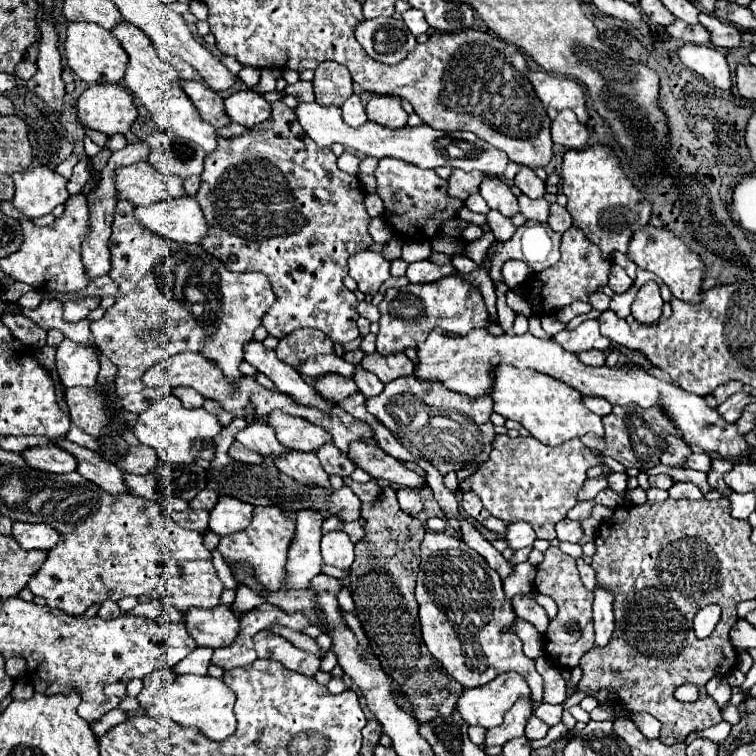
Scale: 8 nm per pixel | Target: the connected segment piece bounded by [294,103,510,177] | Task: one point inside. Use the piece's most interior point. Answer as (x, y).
(423, 146)

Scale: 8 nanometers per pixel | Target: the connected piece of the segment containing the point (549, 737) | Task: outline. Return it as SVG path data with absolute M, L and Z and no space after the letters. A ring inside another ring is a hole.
M560 722L549 728L545 738L540 740L528 740L532 749L538 749L550 745L552 742L558 740L560 737L568 733L568 729Z

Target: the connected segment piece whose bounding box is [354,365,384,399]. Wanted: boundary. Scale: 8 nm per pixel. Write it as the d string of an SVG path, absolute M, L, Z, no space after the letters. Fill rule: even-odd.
M360 365L356 367L356 373L354 373L354 381L356 381L356 385L358 385L358 389L370 399L370 397L374 397L374 395L378 395L380 391L382 391L382 383L378 381L378 377L376 375L372 375L372 373L368 373L366 369L362 369Z

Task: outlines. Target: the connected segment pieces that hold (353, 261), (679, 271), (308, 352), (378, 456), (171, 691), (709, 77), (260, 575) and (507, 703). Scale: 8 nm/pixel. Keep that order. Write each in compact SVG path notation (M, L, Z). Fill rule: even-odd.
M374 251L352 255L348 259L348 267L350 277L358 283L358 289L364 295L376 295L380 285L390 279L390 261Z
M644 225L642 229L634 231L630 245L628 245L628 257L640 269L656 273L670 287L670 291L676 299L682 299L682 301L688 301L688 303L700 301L700 285L702 285L702 277L704 277L704 263L672 231L662 229L662 227L654 227L654 225Z
M296 329L288 337L280 339L280 343L276 347L278 359L292 365L294 369L298 365L302 365L308 357L314 357L320 353L324 353L324 355L334 353L334 345L318 329Z
M354 441L346 455L356 467L370 473L372 479L386 479L390 483L398 483L410 489L426 487L426 485L420 485L420 477L416 477L416 473L412 473L410 469L404 469L404 465L400 465L394 457L390 457L382 449L364 445L362 441Z
M178 675L172 683L164 685L158 691L154 711L158 715L166 715L174 719L178 725L196 727L212 741L224 741L230 737L236 729L236 717L234 717L234 693L224 685L222 679L210 677L210 675Z
M688 43L678 49L678 55L688 69L696 71L708 83L723 90L729 90L732 87L732 77L730 77L726 57L716 47Z
M274 505L256 507L252 523L248 525L248 529L244 529L244 531L240 531L236 535L222 537L220 545L218 545L218 551L222 553L224 563L228 567L236 565L240 561L248 563L254 577L260 581L260 585L266 591L278 591L282 575L284 575L284 561L286 561L292 537L294 537L294 519L284 517L282 511L278 507L274 507Z
M502 673L484 687L464 689L458 697L456 711L468 725L490 729L500 725L504 713L520 695L530 695L526 681L518 673Z

